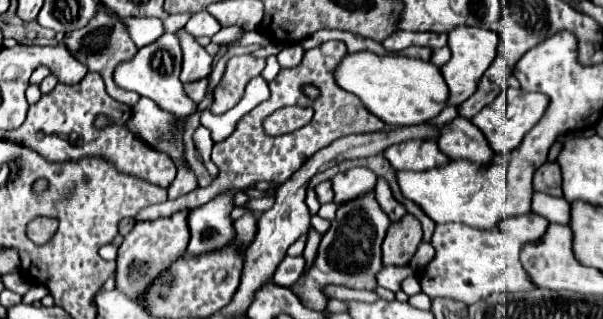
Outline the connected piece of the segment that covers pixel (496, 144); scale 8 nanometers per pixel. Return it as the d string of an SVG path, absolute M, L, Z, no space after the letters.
M532 94L532 98L536 98L536 104L532 102L532 116L526 116L526 122L508 120L506 104L494 106L494 102L488 104L486 108L482 108L474 116L474 124L486 134L486 140L494 152L510 154L512 150L516 150L520 146L524 136L540 122L550 100L544 94L536 94L536 96Z

